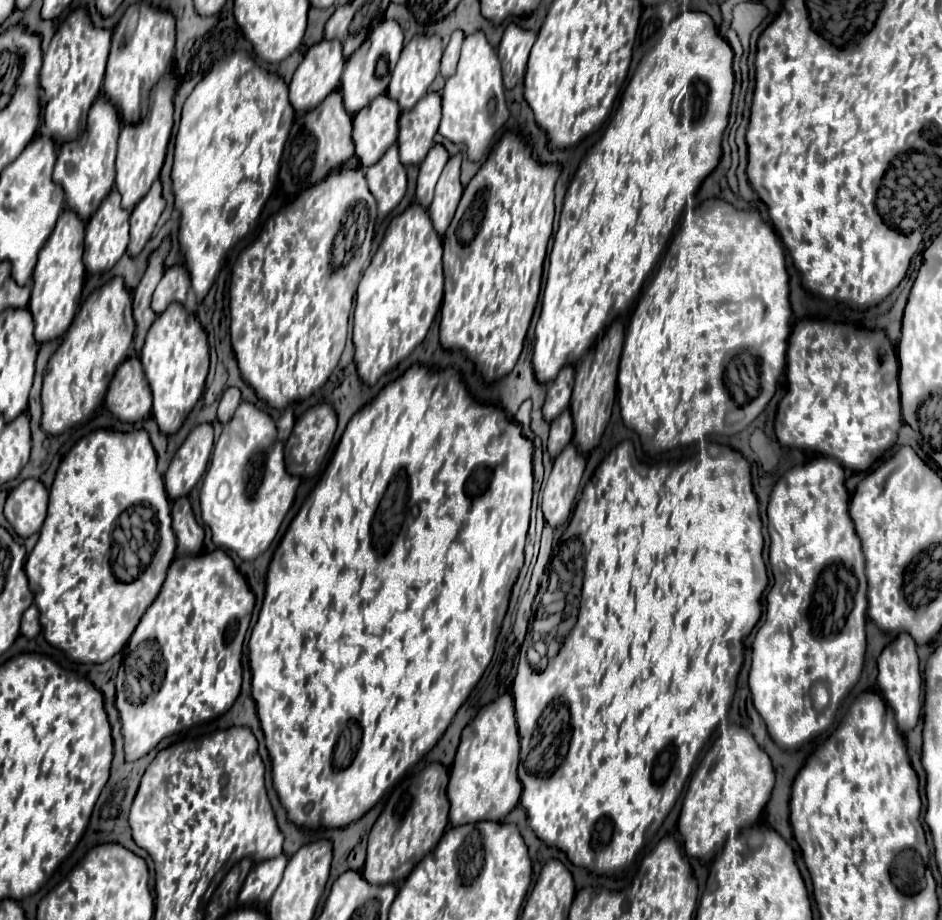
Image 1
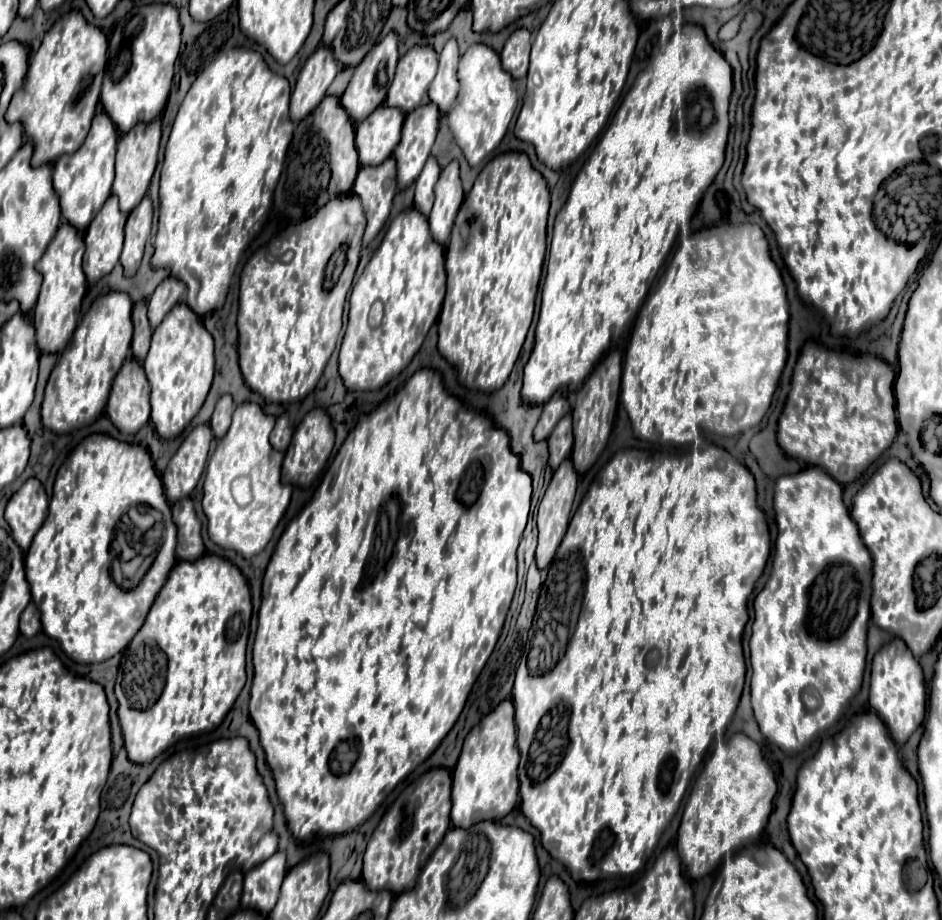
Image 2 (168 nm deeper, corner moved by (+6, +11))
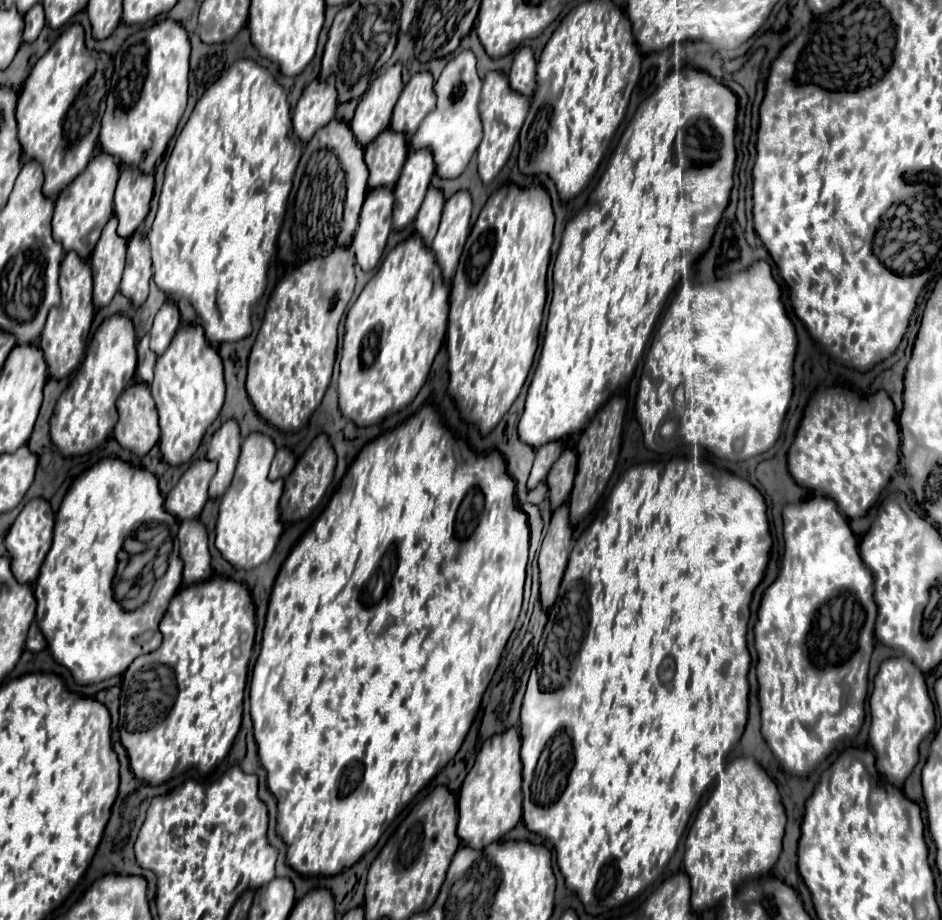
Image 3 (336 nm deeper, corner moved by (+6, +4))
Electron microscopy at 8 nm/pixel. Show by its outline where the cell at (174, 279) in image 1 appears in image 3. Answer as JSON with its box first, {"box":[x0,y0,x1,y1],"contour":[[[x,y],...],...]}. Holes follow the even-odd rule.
{"box":[150,302,180,356],"contour":[[[166,302],[154,318],[154,326],[150,332],[150,346],[160,356],[170,346],[176,330],[180,326],[180,310],[174,302]]]}

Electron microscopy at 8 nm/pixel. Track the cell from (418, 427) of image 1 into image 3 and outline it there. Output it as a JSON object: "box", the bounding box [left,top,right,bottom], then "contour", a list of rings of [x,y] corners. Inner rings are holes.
{"box":[250,406,528,876],"contour":[[[424,406],[402,426],[366,444],[346,472],[342,484],[342,496],[338,498],[336,490],[328,508],[320,514],[318,522],[314,522],[314,530],[300,538],[280,568],[268,604],[262,650],[250,684],[258,756],[268,774],[268,788],[278,800],[276,832],[288,844],[288,864],[300,876],[336,876],[344,868],[354,866],[376,846],[384,830],[416,794],[456,756],[516,626],[528,564],[528,522],[526,514],[516,504],[516,486],[506,472],[506,462],[498,452],[480,456],[456,440],[454,434],[442,426],[432,406]]]}

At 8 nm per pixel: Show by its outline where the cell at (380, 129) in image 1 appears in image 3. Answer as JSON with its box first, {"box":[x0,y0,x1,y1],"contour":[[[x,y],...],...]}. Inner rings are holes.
{"box":[364,130,408,188],"contour":[[[384,130],[364,148],[364,160],[370,170],[368,188],[394,188],[408,156],[408,140],[404,134]]]}

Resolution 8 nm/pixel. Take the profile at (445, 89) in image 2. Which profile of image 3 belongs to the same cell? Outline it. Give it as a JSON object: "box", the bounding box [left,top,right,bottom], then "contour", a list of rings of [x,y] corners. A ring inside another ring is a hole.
{"box":[410,50,482,180],"contour":[[[470,50],[460,52],[446,64],[442,76],[434,84],[436,108],[422,120],[420,128],[410,140],[410,150],[428,148],[432,152],[436,174],[444,180],[462,176],[480,146],[482,138],[482,122],[478,112],[480,90],[482,90],[482,80],[476,70],[476,56]]]}

